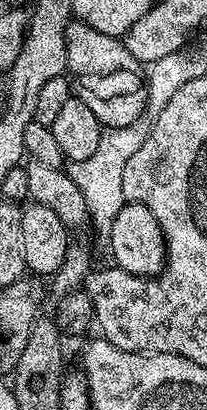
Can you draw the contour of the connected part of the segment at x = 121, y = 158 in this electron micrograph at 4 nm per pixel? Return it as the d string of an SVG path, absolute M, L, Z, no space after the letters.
M143 121L126 127L103 129L95 153L83 162L71 161L67 165L66 171L69 177L76 182L76 186L80 187L80 192L84 194L85 205L88 206L90 212L90 224L94 226L102 242L109 241L112 221L126 203L123 198L124 166L136 154L136 151L140 150L147 131L147 125Z

